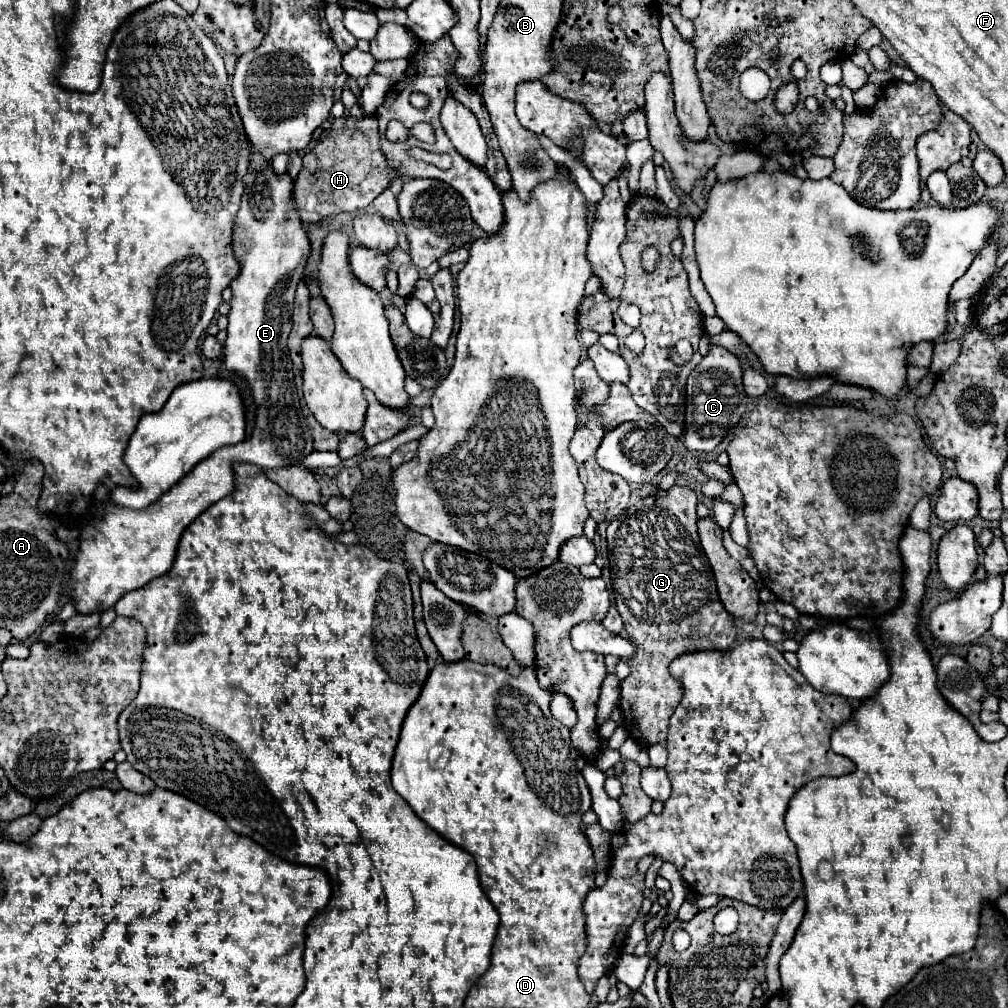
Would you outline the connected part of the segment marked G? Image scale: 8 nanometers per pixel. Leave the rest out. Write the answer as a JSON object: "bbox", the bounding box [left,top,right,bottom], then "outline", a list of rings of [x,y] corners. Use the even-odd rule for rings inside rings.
{"bbox":[607,484,737,746],"outline":[[[675,484],[667,490],[665,498],[639,498],[607,526],[609,572],[615,592],[615,604],[625,622],[627,638],[635,644],[635,654],[629,660],[631,674],[621,680],[619,710],[625,720],[625,730],[635,742],[643,746],[665,742],[669,718],[683,698],[681,684],[669,674],[671,660],[697,650],[729,650],[737,636],[735,622],[731,622],[731,614],[719,600],[709,560],[697,536],[695,506],[695,492],[691,488],[681,488]]]}

